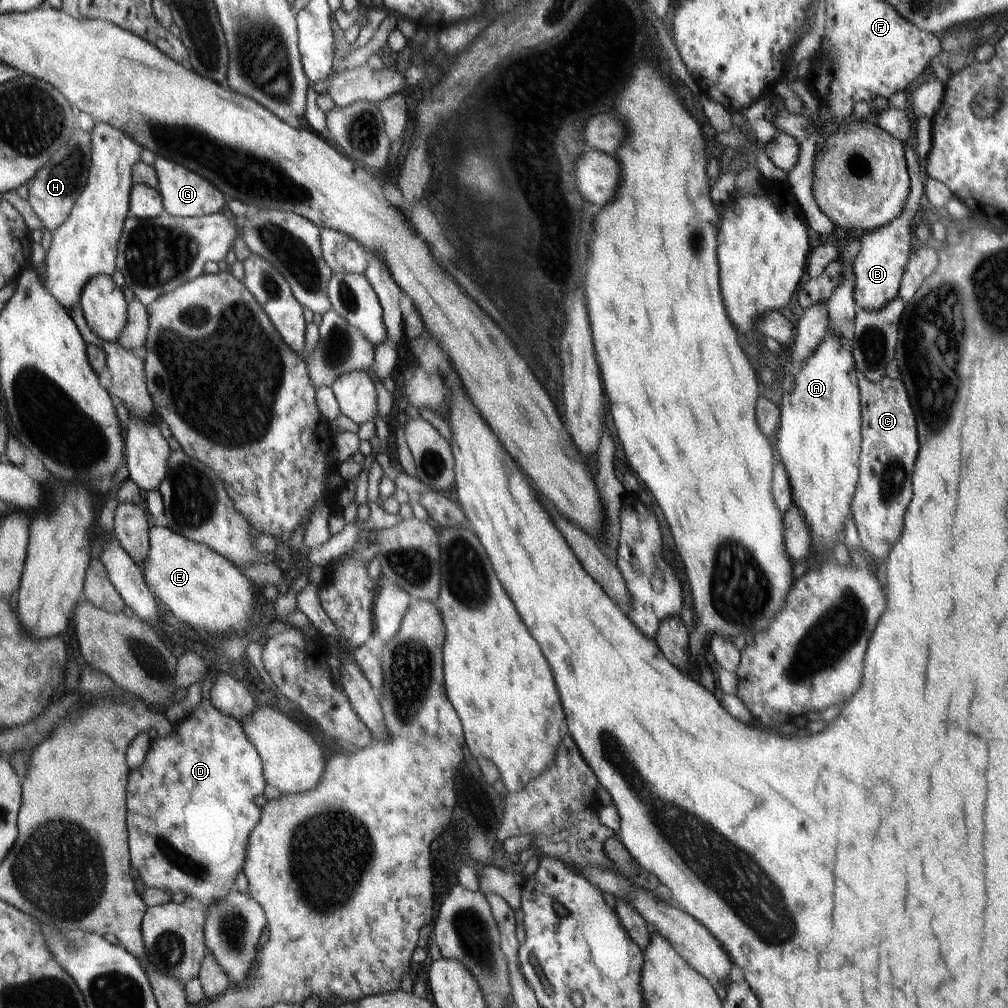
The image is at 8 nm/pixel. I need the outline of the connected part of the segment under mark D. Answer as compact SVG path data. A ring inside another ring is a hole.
M202 700L198 709L191 712L190 716L182 723L174 726L174 730L165 737L156 738L146 755L146 760L140 768L132 769L129 772L127 780L127 833L129 844L129 855L131 856L131 864L138 870L141 879L147 887L153 889L162 889L170 894L175 892L186 892L187 896L192 896L196 900L200 900L205 907L209 907L218 899L221 899L232 888L236 888L236 875L243 870L243 860L247 847L247 840L250 831L258 822L261 816L261 808L256 806L254 798L264 795L263 792L267 786L266 779L263 775L262 763L258 751L254 745L246 738L241 722L234 717L222 714L212 703Z

